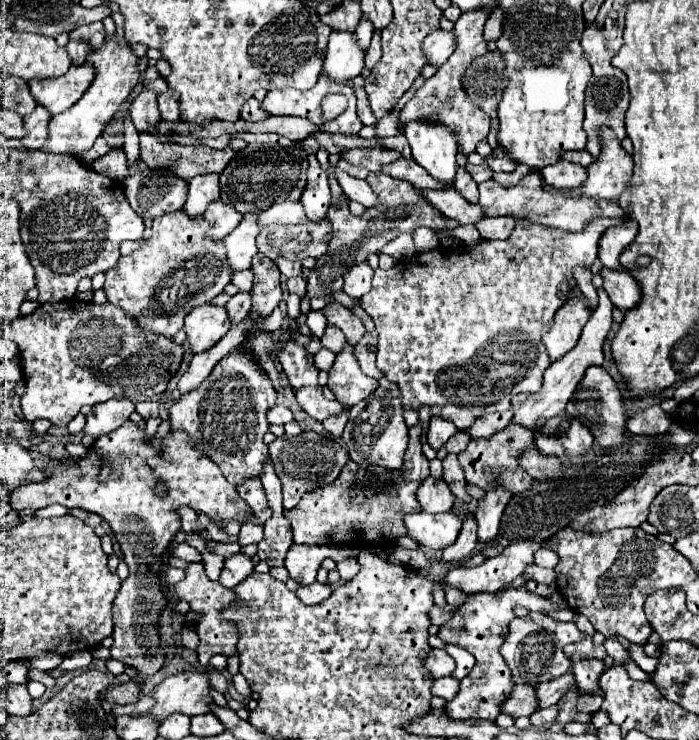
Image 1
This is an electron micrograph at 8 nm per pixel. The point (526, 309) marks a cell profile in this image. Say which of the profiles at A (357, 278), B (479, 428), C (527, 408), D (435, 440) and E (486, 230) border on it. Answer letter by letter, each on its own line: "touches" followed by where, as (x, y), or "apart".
A: touches (370, 286)
B: touches (486, 414)
C: touches (531, 391)
D: touches (447, 419)
E: touches (506, 238)

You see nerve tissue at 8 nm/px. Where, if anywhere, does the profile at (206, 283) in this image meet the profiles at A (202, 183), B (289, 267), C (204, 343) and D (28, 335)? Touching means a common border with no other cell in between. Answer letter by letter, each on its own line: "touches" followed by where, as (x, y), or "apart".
A: touches (190, 214)
B: apart
C: touches (192, 310)
D: touches (137, 321)

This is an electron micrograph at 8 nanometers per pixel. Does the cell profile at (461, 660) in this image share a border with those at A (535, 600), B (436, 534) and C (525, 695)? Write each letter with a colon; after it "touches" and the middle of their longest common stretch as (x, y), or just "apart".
A: touches (469, 652)
B: apart
C: apart

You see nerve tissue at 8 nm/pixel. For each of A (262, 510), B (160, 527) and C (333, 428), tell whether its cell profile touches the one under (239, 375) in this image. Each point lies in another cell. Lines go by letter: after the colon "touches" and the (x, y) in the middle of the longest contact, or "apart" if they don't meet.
A: touches (247, 478)
B: touches (205, 454)
C: apart

